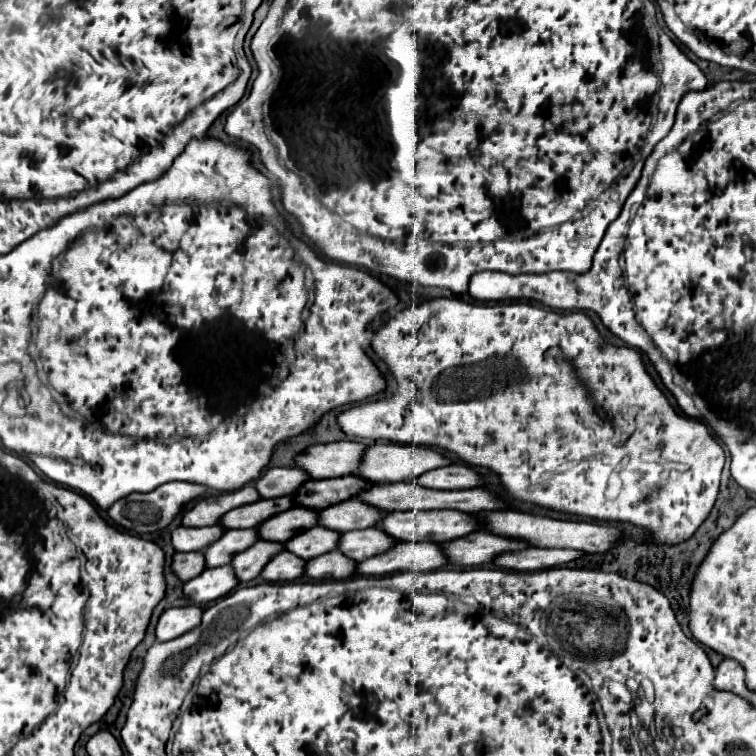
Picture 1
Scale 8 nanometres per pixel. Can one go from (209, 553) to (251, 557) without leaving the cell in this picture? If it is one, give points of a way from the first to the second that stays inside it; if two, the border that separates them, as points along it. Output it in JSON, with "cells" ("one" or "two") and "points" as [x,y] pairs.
{"cells":"two","points":[[230,565],[232,558],[236,556],[238,552],[243,552],[244,550],[246,550],[246,548],[249,548],[253,543],[256,543],[258,540]]}

